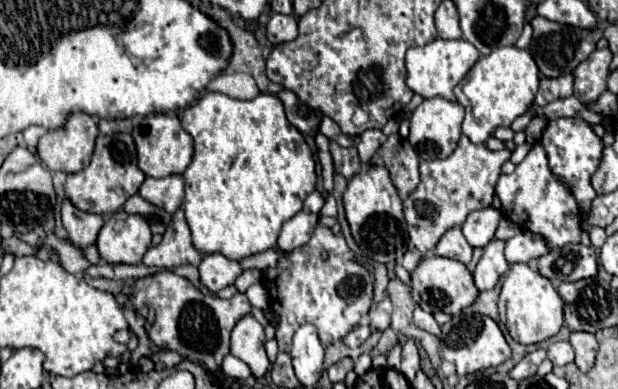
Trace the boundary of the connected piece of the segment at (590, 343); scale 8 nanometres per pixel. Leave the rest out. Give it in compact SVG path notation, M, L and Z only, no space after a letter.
M572 333L570 335L570 345L576 351L576 365L582 373L592 369L596 351L598 351L598 341L592 333Z

